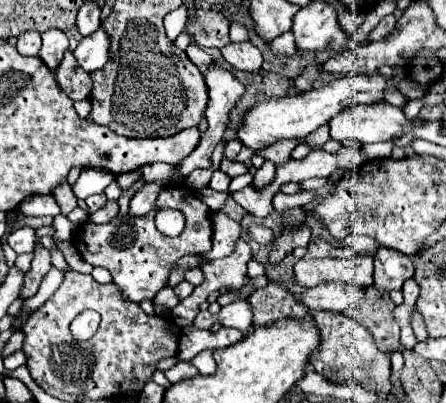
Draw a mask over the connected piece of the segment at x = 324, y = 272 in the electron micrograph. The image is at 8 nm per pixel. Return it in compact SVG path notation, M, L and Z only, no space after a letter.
M358 254L350 260L322 258L322 260L304 260L300 258L294 266L294 282L298 286L316 286L320 282L350 282L360 288L366 288L374 282L372 278L374 258L370 254Z

